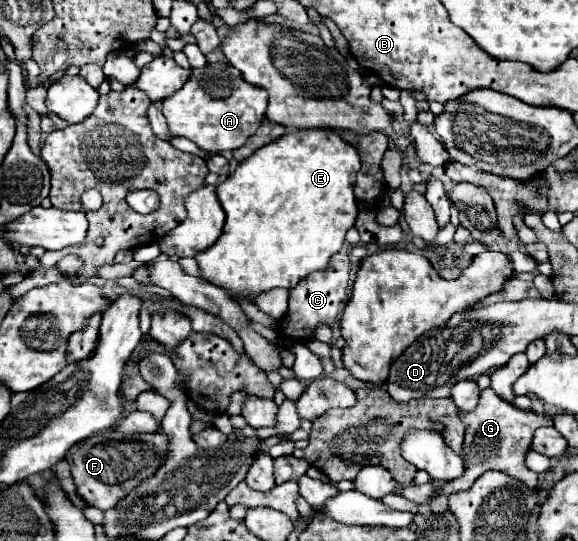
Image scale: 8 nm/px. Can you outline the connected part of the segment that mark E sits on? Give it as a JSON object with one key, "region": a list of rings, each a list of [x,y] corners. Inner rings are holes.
{"region":[[[326,127],[288,131],[278,141],[258,149],[250,159],[242,161],[226,181],[216,185],[216,195],[226,213],[226,225],[222,237],[210,249],[198,253],[200,275],[214,285],[232,289],[236,295],[250,299],[272,287],[290,289],[312,271],[326,269],[328,259],[342,249],[344,235],[358,215],[358,201],[354,197],[354,173],[358,171],[358,149]]]}

